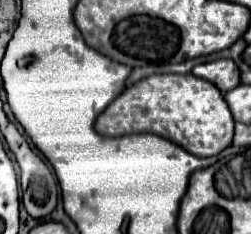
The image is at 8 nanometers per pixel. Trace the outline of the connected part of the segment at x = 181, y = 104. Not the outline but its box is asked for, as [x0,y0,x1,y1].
[95,75,235,157]

